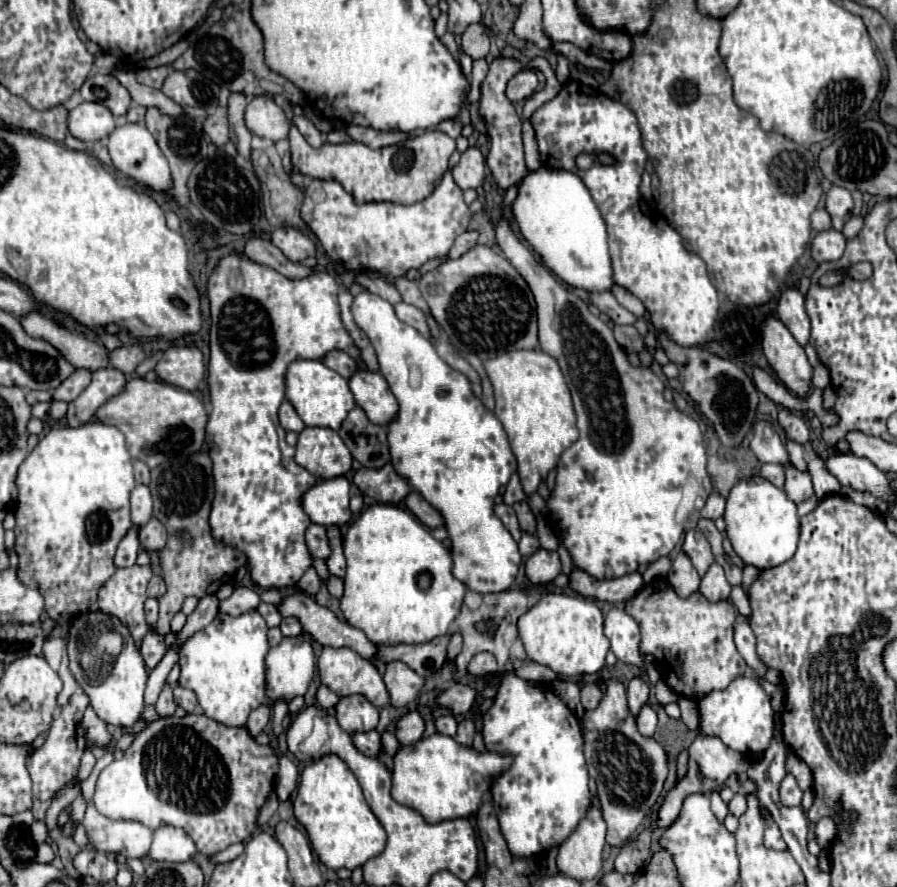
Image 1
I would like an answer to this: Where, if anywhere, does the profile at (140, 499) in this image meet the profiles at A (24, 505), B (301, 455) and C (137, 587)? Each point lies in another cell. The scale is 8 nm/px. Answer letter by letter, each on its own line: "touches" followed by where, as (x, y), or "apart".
A: touches (129, 507)
B: apart
C: apart

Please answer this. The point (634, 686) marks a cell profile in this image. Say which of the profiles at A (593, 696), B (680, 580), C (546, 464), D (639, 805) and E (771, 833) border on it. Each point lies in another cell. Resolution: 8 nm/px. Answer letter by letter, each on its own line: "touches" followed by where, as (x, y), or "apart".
A: apart
B: apart
C: apart
D: touches (627, 704)
E: apart

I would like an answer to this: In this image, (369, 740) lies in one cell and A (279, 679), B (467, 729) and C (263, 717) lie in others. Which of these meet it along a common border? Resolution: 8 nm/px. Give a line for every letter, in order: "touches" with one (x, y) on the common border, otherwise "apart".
A: apart
B: apart
C: apart

